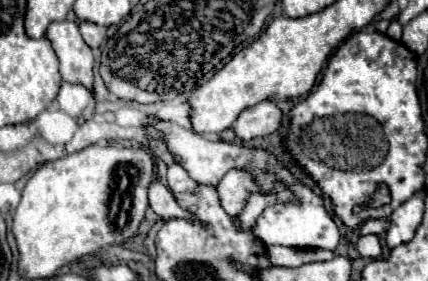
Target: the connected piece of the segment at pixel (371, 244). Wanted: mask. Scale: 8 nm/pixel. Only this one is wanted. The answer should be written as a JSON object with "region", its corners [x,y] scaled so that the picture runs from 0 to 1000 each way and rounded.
{"region":[[[857,833],[857,840],[839,847],[829,883],[853,918],[886,918],[890,911],[890,868],[886,868],[886,843],[876,833]]]}

